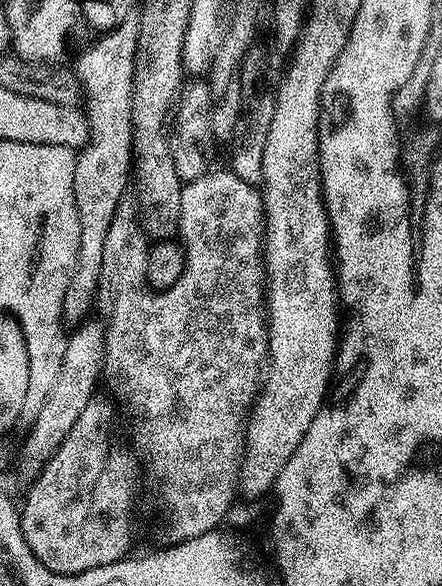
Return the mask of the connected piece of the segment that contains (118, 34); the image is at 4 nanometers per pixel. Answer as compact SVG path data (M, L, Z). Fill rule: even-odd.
M138 18L124 19L119 26L100 34L90 46L83 49L88 51L80 50L79 60L73 66L73 74L81 88L82 98L87 98L85 114L89 137L86 145L75 156L73 193L77 217L81 221L81 245L69 289L65 289L63 318L67 321L86 320L96 306L105 233L109 233L113 213L117 213L117 205L125 198L126 191L123 190L127 187L127 177L129 181L133 171L131 98L138 27Z

